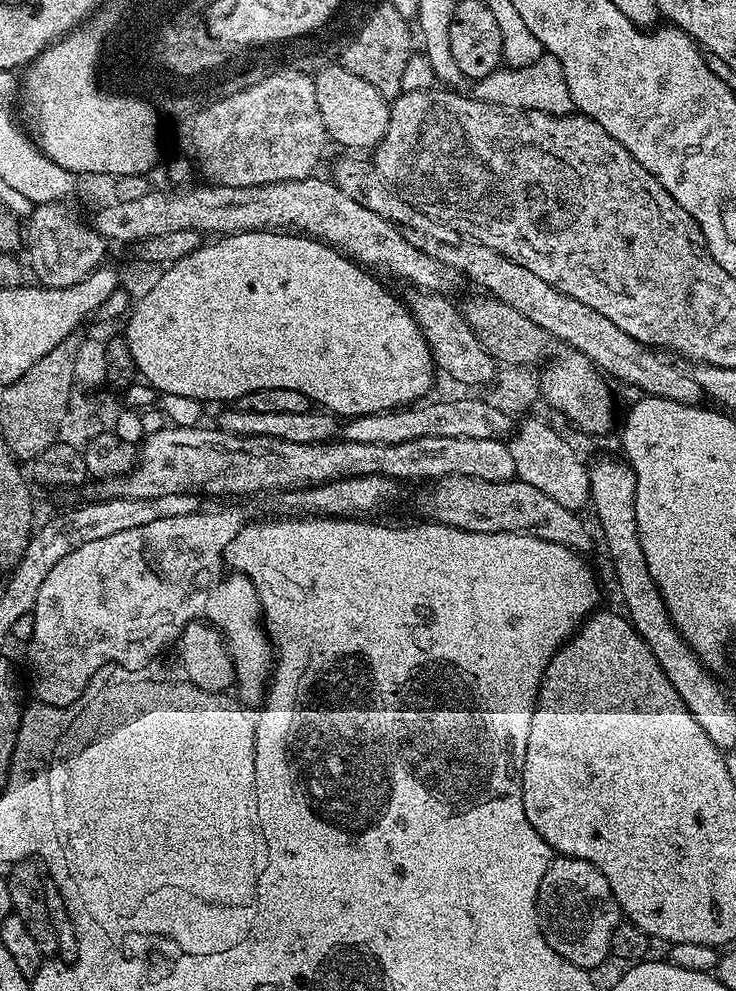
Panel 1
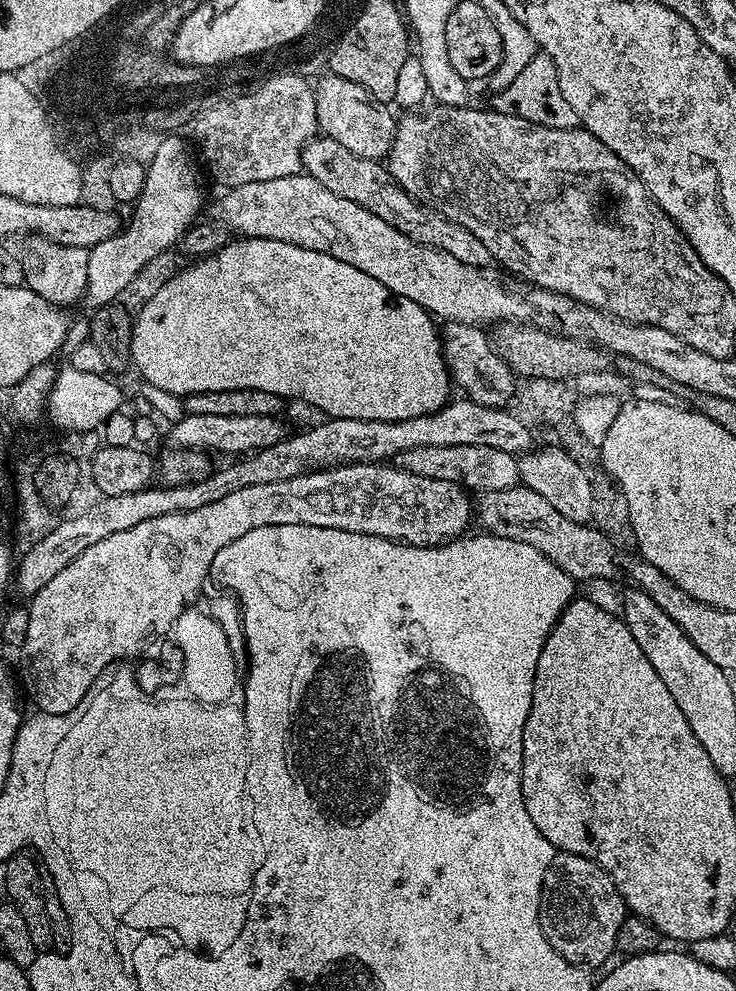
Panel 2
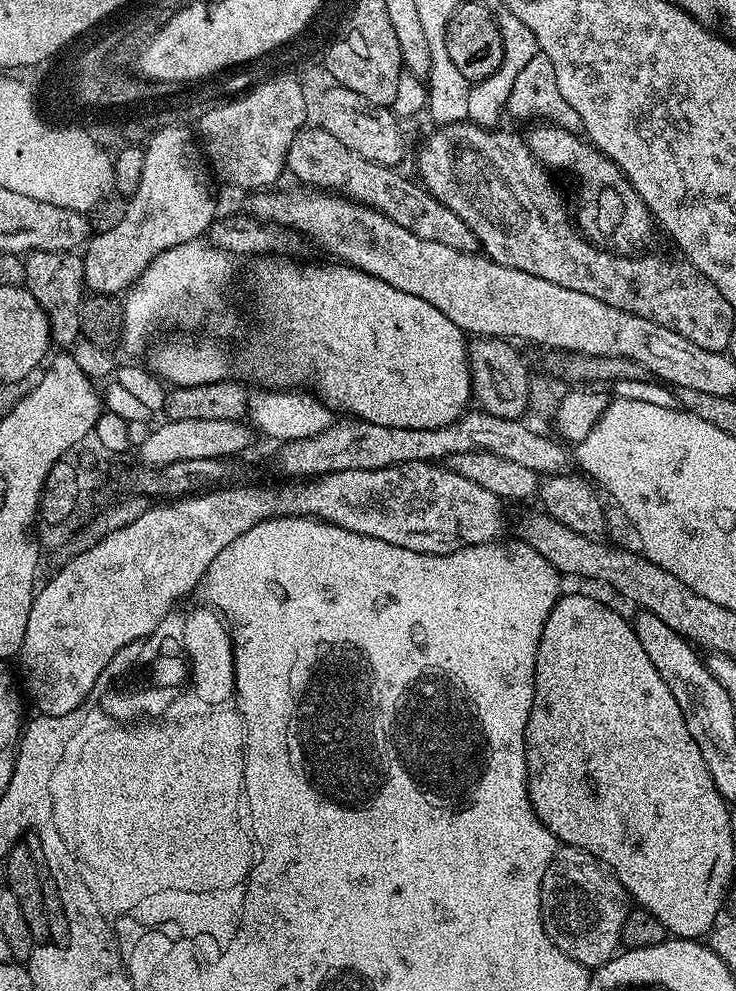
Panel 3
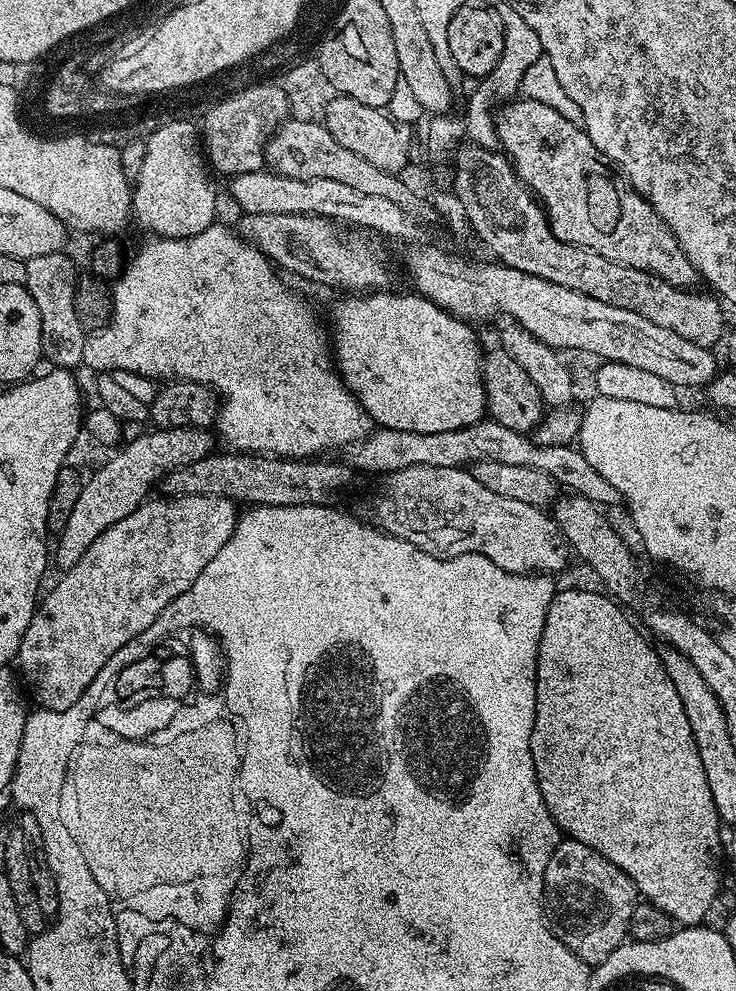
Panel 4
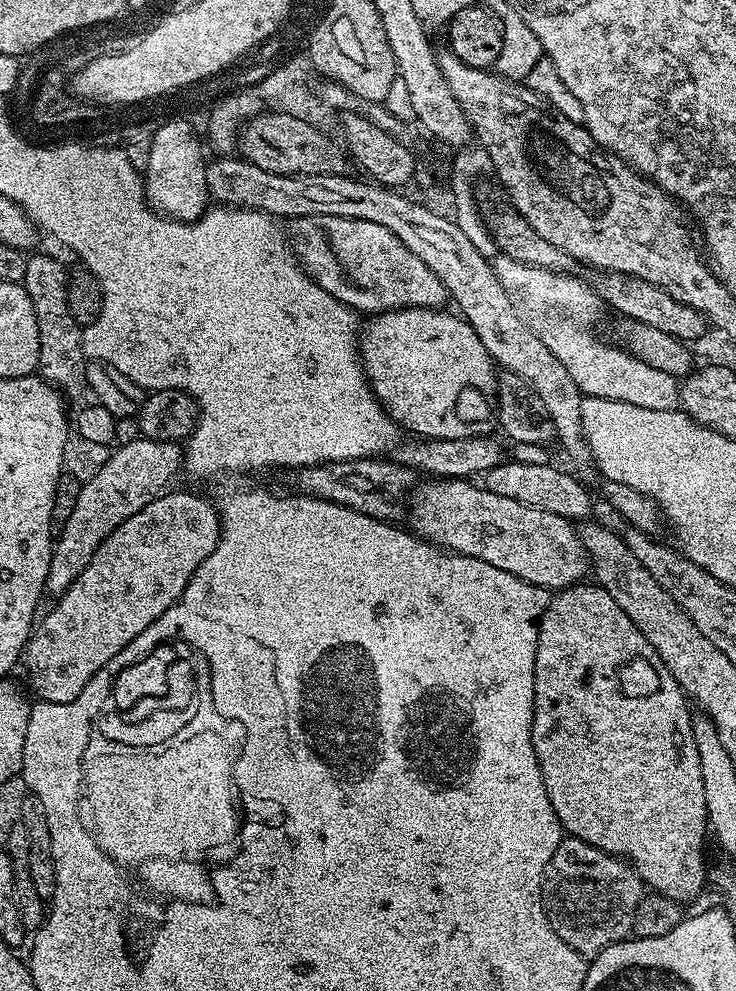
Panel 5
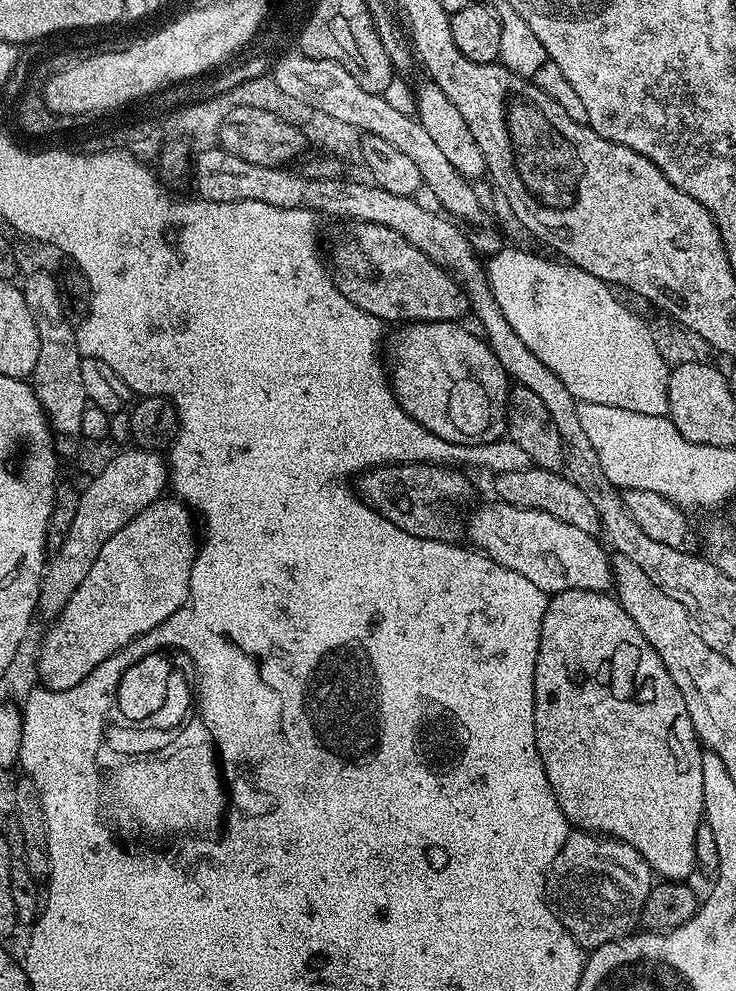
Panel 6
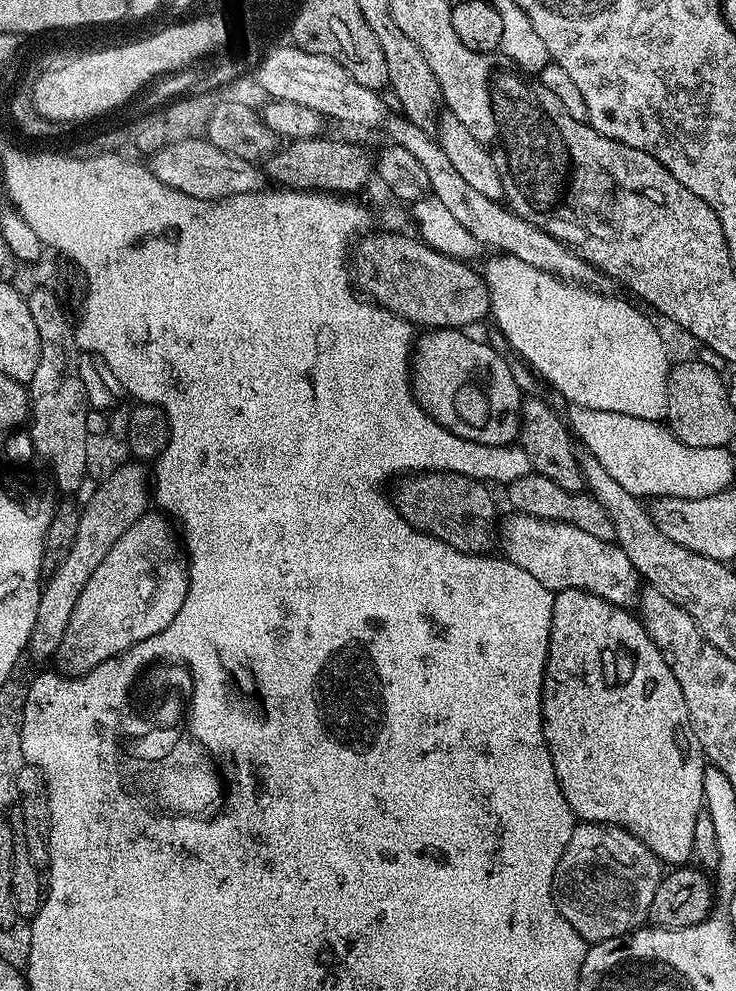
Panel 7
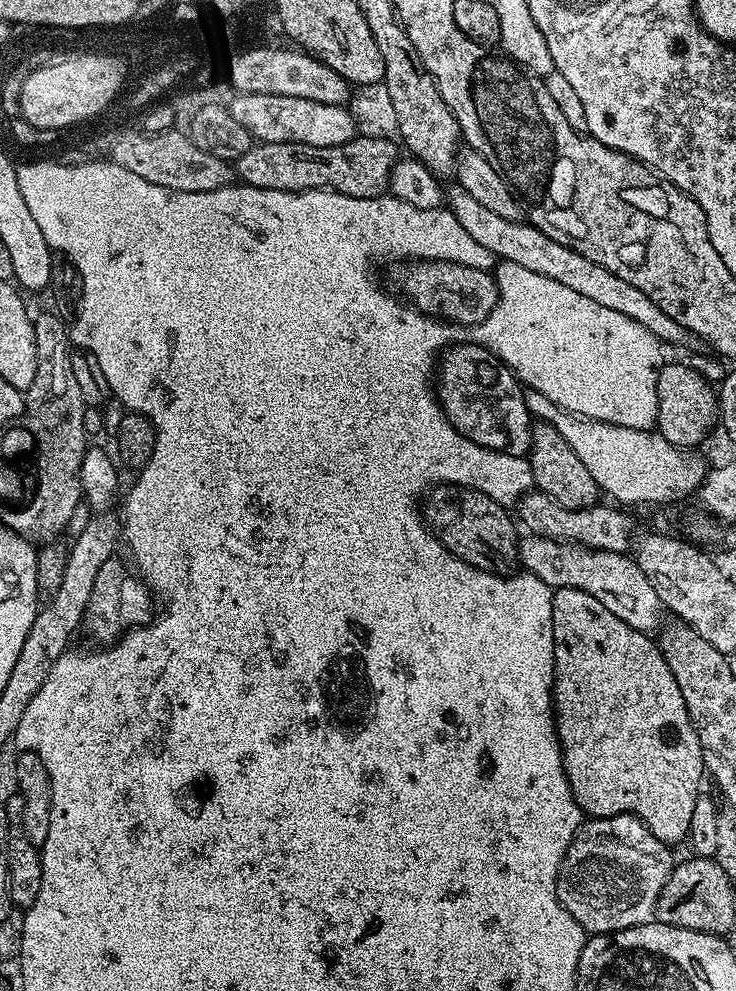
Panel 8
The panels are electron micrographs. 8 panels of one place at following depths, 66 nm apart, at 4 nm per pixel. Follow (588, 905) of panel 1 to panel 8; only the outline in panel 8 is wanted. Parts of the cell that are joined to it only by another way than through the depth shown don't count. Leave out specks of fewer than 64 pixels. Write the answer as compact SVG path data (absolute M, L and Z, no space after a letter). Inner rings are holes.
M597 816L581 823L572 838L567 854L560 862L560 873L556 876L556 896L560 904L570 910L574 922L582 926L585 933L599 934L617 932L649 923L655 917L658 894L673 870L673 849L663 844L637 816Z

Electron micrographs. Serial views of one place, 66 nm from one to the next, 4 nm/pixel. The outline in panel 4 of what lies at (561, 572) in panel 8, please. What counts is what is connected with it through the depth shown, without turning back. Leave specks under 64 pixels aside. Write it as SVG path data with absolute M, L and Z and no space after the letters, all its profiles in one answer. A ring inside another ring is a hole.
M406 466L406 470L387 473L381 480L384 481L373 490L368 500L367 519L381 532L402 538L426 554L439 556L442 560L462 554L482 554L490 558L494 566L521 574L557 574L568 564L568 541L544 508L535 508L526 502L494 494L494 490L482 486L482 482L478 482L468 468Z

